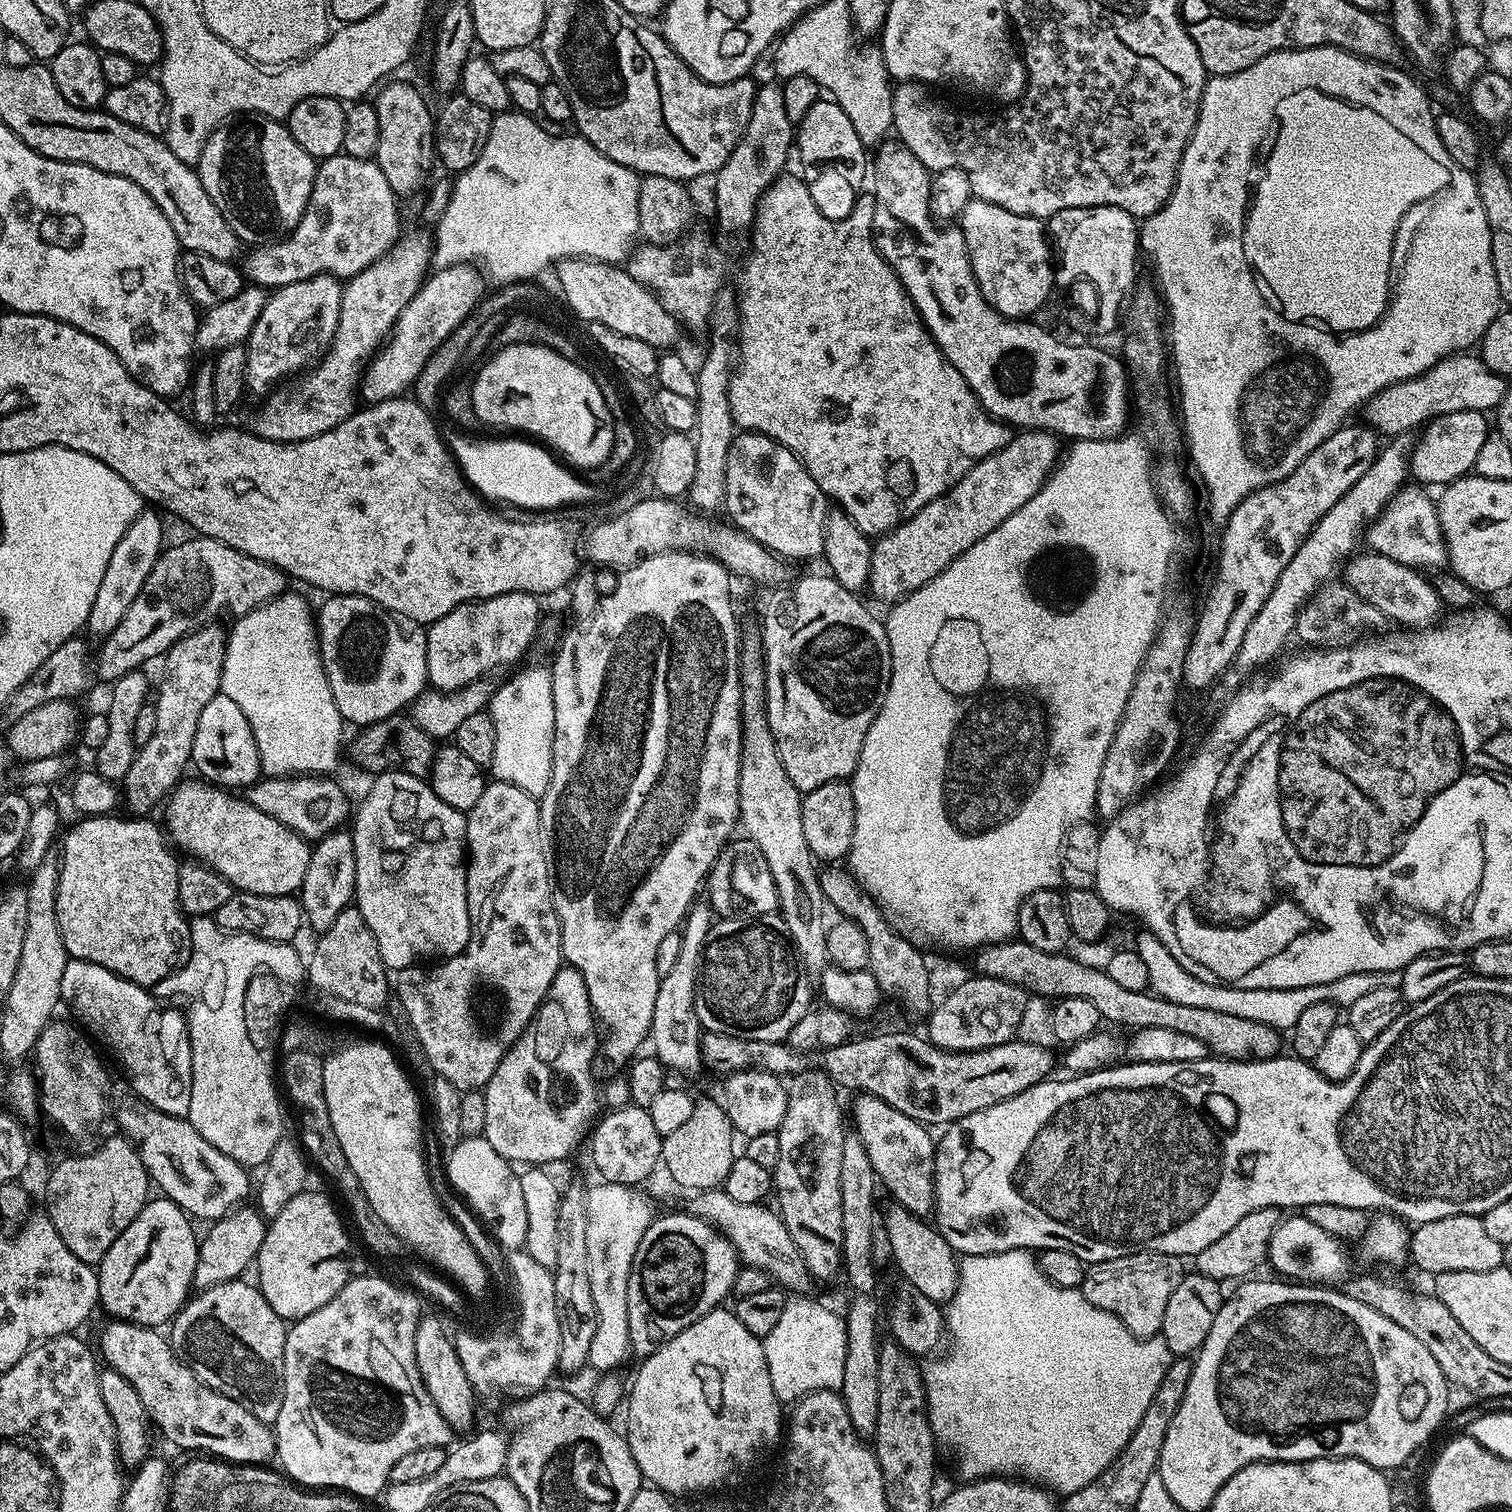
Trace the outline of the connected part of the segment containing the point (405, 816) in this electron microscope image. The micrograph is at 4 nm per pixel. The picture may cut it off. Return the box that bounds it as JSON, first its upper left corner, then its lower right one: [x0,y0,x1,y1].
[350,771,472,970]

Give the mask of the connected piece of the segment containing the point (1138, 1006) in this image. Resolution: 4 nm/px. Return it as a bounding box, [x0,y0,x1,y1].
[1011,942,1281,1059]

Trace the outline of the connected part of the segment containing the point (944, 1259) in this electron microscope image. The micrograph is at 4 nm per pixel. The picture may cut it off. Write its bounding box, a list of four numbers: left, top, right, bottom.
[884,1203,960,1300]

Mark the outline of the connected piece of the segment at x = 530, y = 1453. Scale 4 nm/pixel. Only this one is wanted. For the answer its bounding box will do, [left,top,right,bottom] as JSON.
[508,1386,628,1510]

